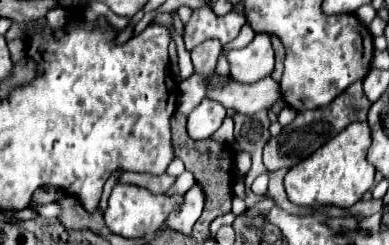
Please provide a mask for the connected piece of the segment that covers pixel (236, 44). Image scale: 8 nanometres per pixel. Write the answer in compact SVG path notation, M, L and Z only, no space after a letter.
M245 24L245 26L243 26L243 30L241 30L241 34L239 34L231 44L227 44L223 50L229 50L229 48L243 48L245 44L249 44L249 42L253 40L253 36L255 36L255 32L251 30L251 26L249 26L249 24Z

